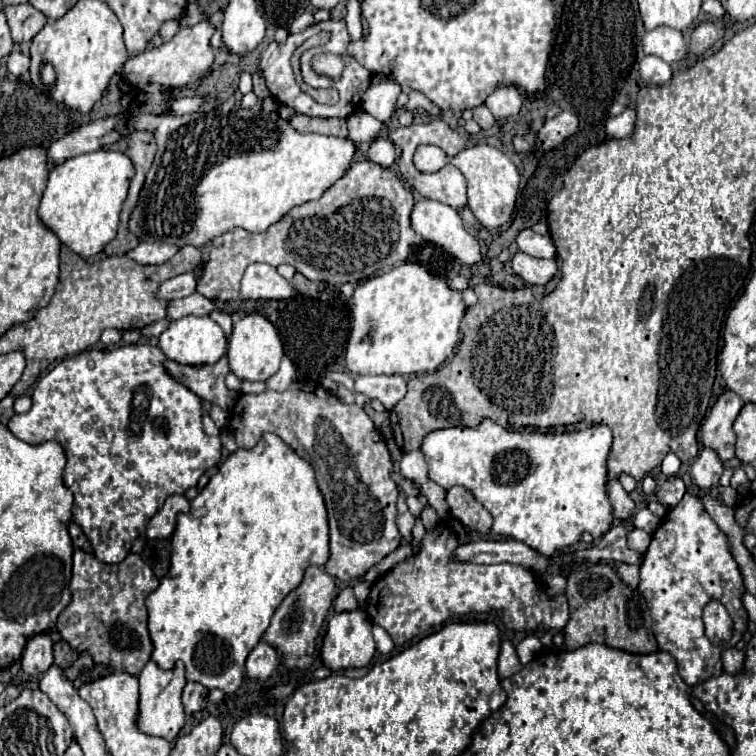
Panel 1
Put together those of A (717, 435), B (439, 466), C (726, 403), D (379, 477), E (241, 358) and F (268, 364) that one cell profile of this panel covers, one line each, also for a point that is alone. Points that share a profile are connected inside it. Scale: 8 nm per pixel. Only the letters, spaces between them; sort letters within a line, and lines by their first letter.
A C
B
D
E F

